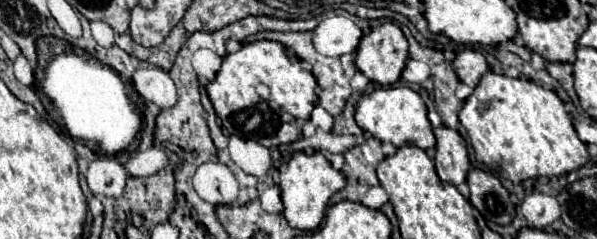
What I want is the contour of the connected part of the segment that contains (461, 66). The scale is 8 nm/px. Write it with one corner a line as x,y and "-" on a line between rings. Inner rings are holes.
462,50
454,60
454,70
464,84
468,84
470,88
476,88
482,74
488,70
488,62
476,50

